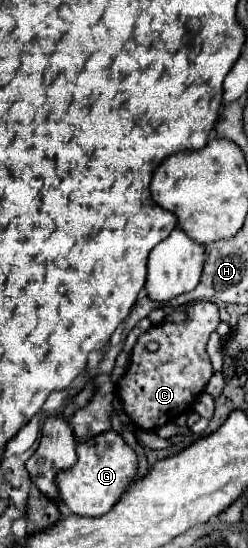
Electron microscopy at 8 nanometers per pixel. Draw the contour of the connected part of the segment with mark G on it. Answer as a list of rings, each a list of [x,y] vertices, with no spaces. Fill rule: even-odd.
[[[107,431],[107,433],[101,433],[101,435],[93,437],[93,439],[77,443],[77,457],[79,457],[77,463],[69,471],[59,473],[59,477],[57,477],[57,487],[61,491],[61,499],[71,509],[71,513],[75,513],[75,515],[81,515],[81,517],[99,517],[99,515],[105,515],[107,511],[111,511],[111,507],[127,491],[127,487],[129,487],[127,483],[135,481],[135,477],[137,477],[137,455],[123,441],[121,435],[117,435],[115,431]]]

